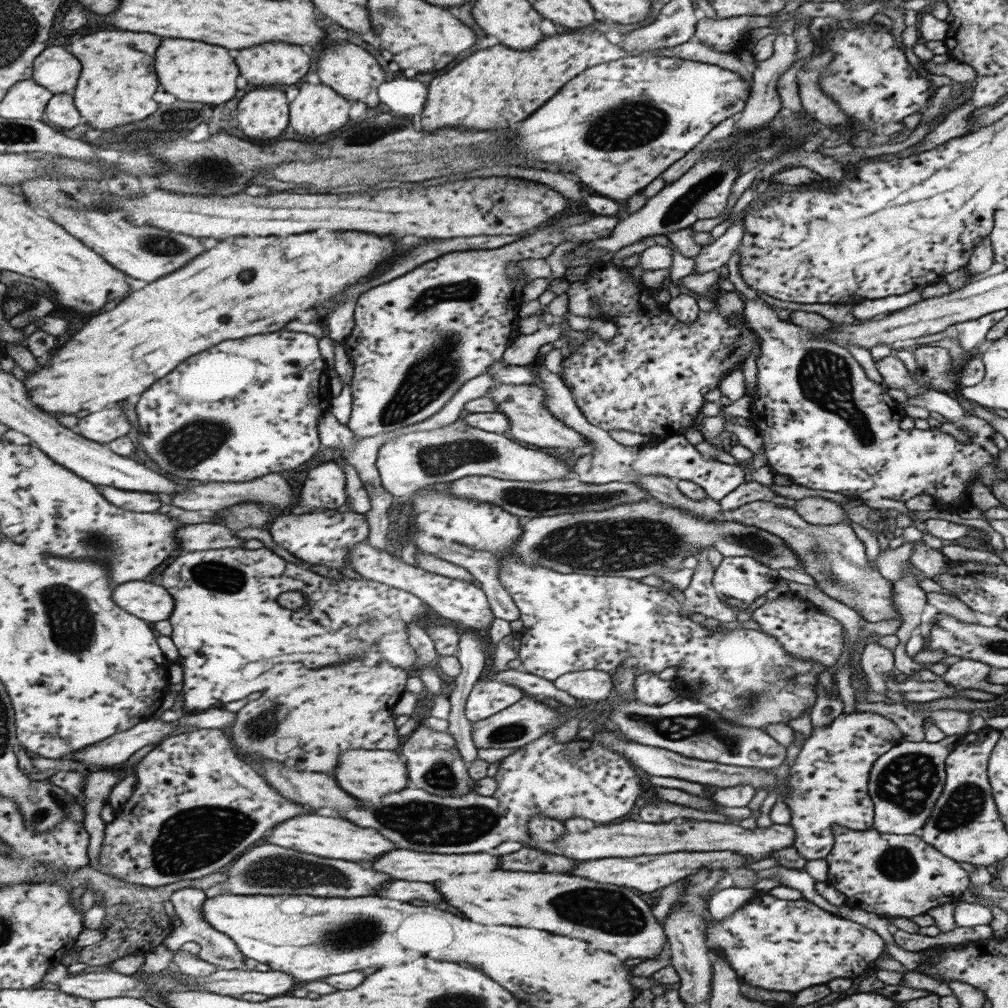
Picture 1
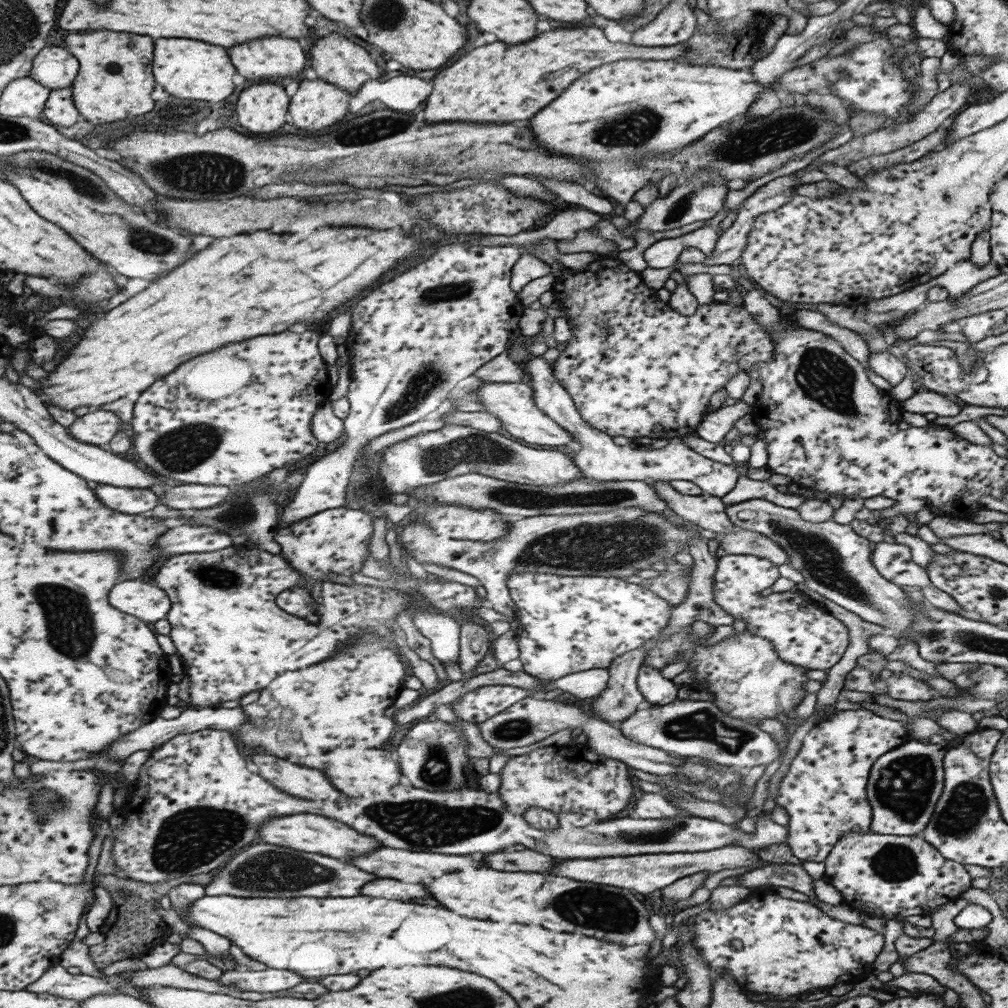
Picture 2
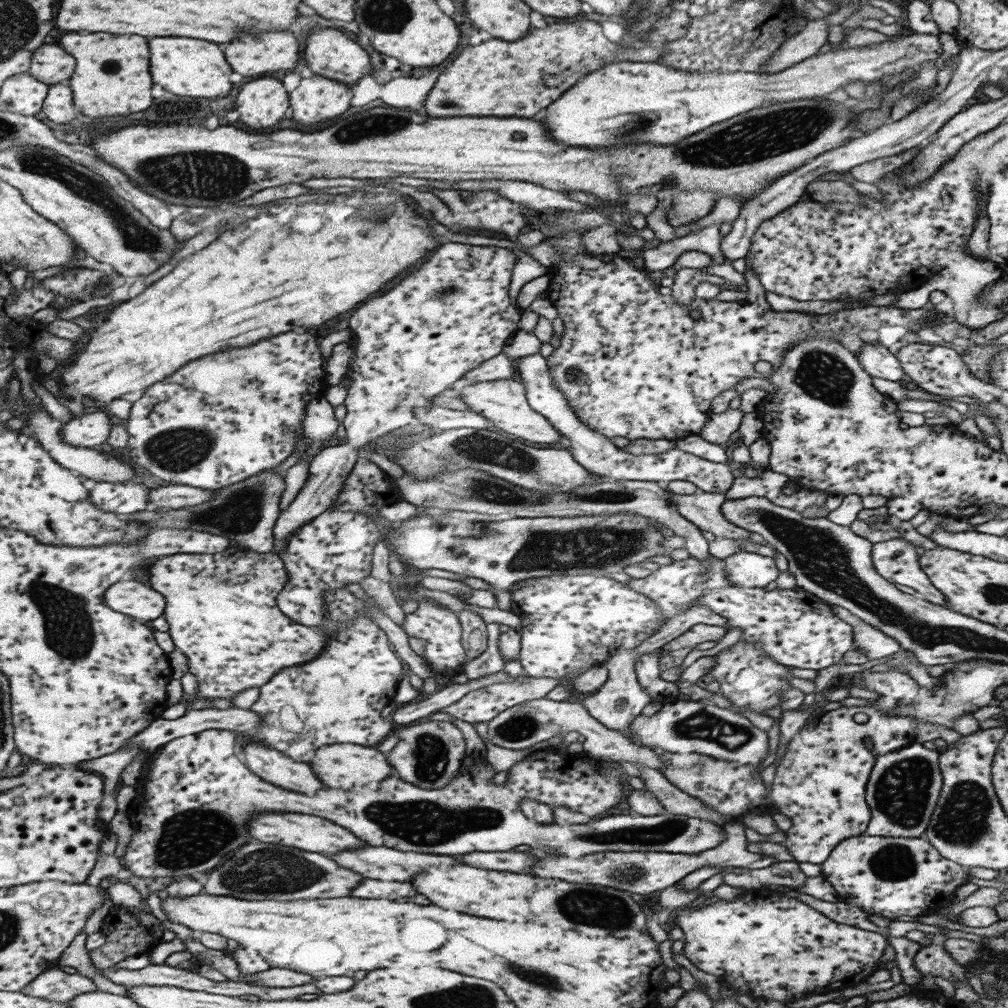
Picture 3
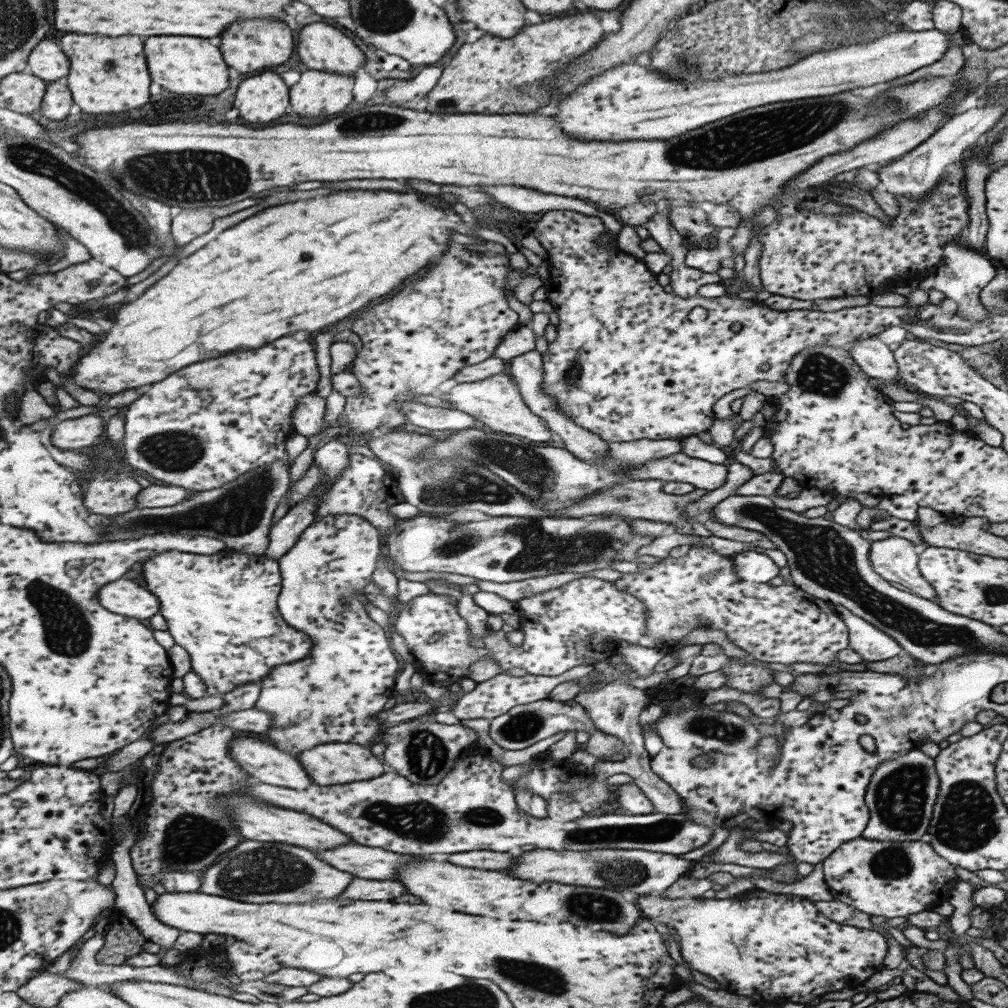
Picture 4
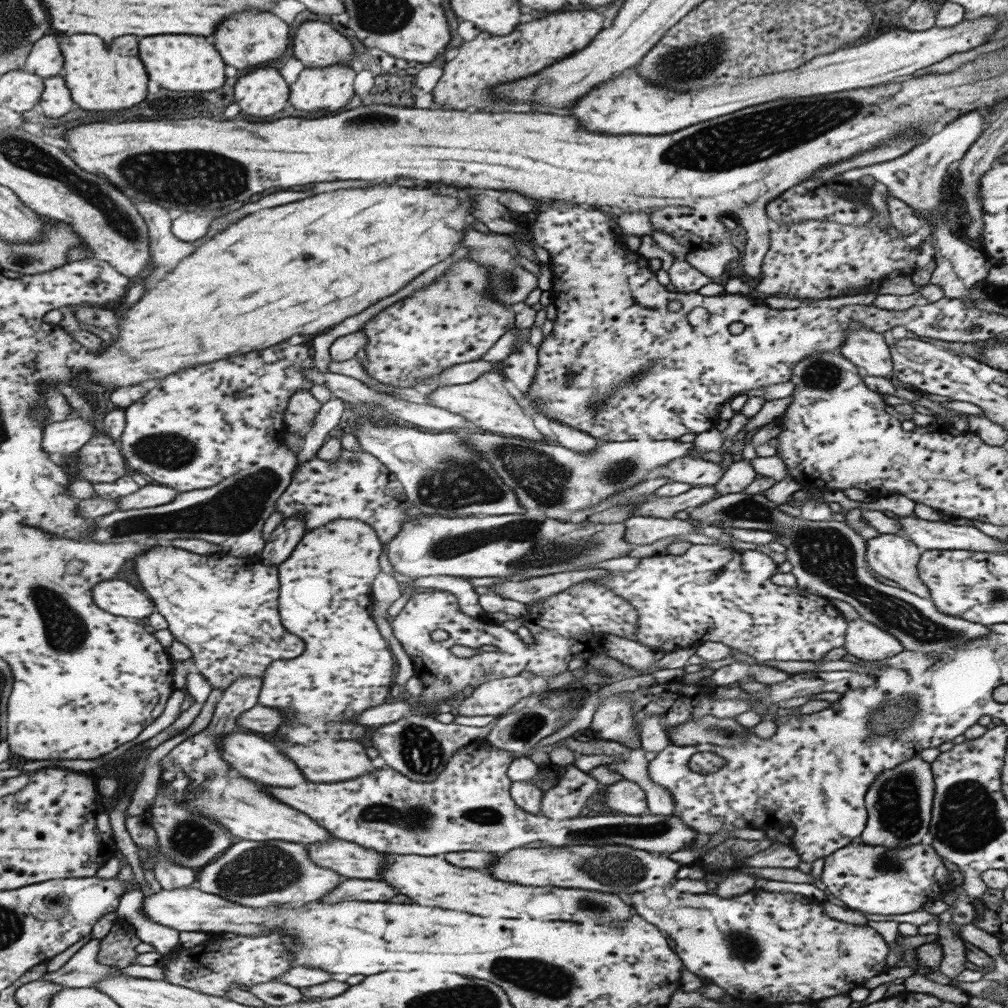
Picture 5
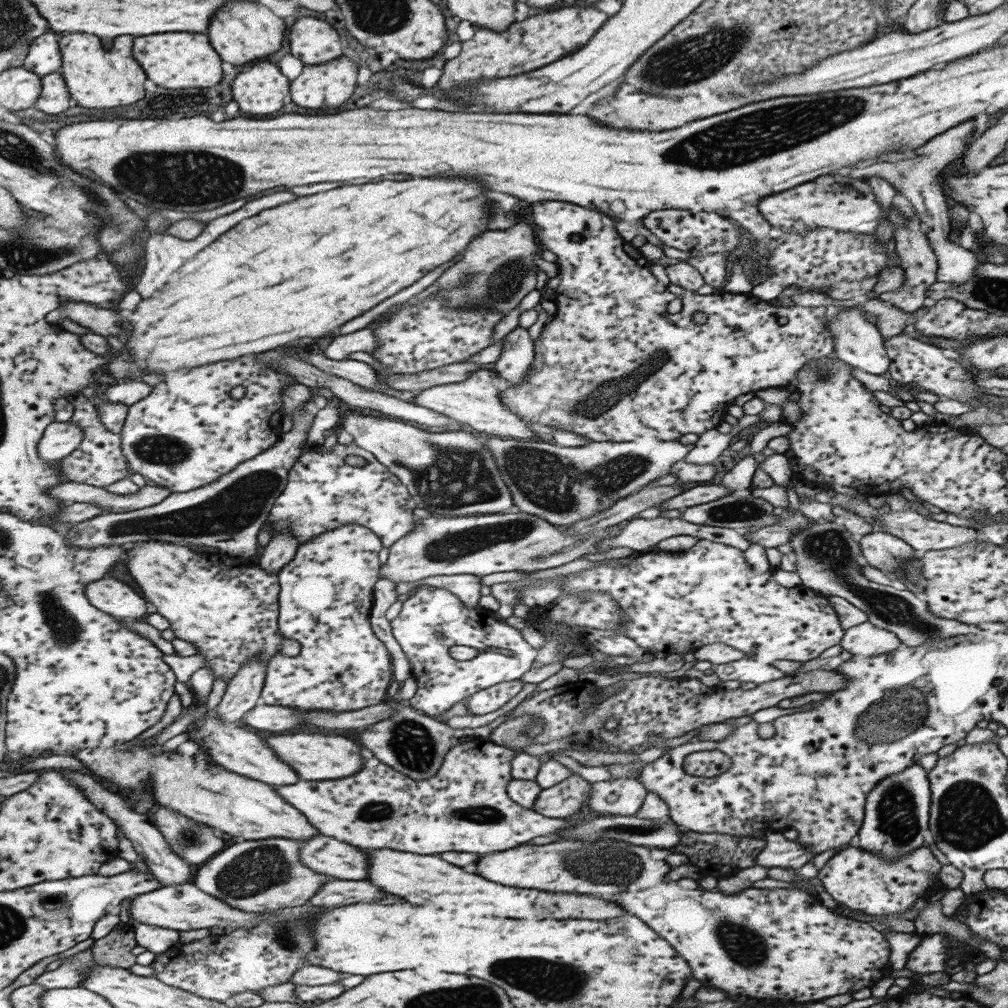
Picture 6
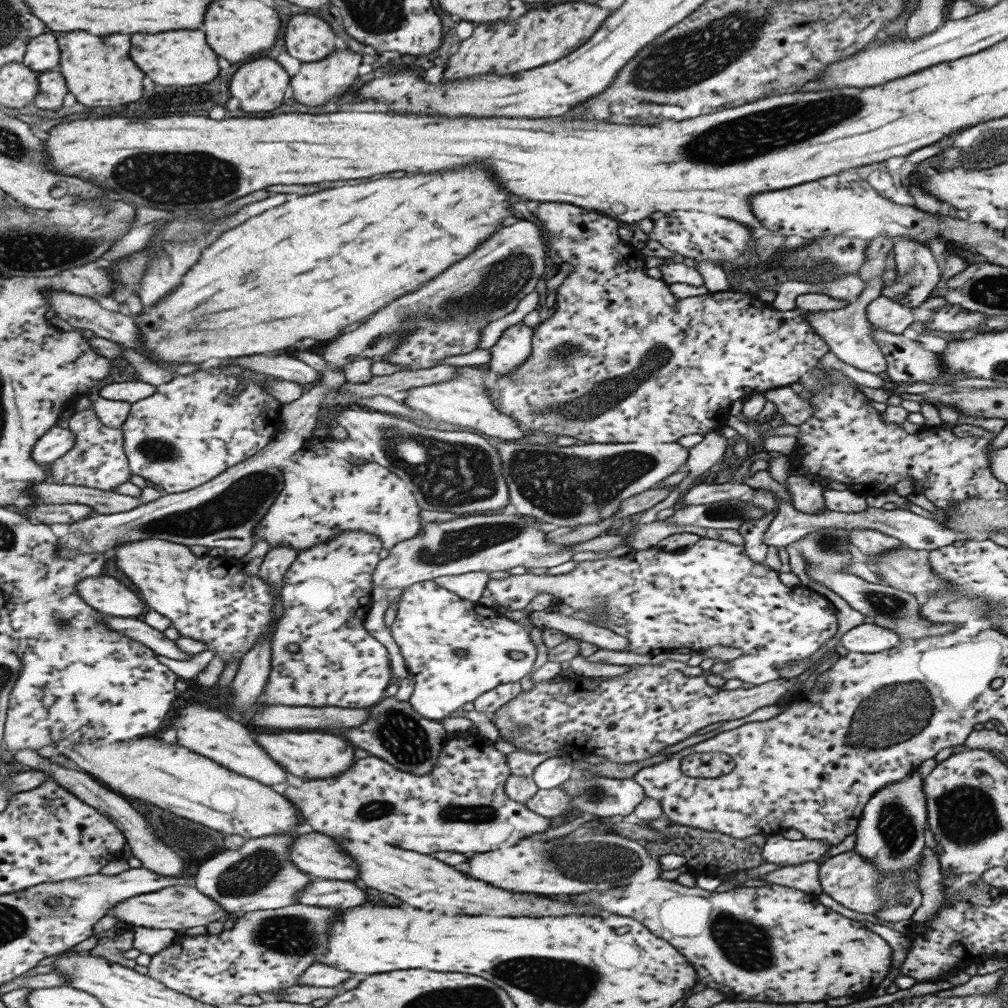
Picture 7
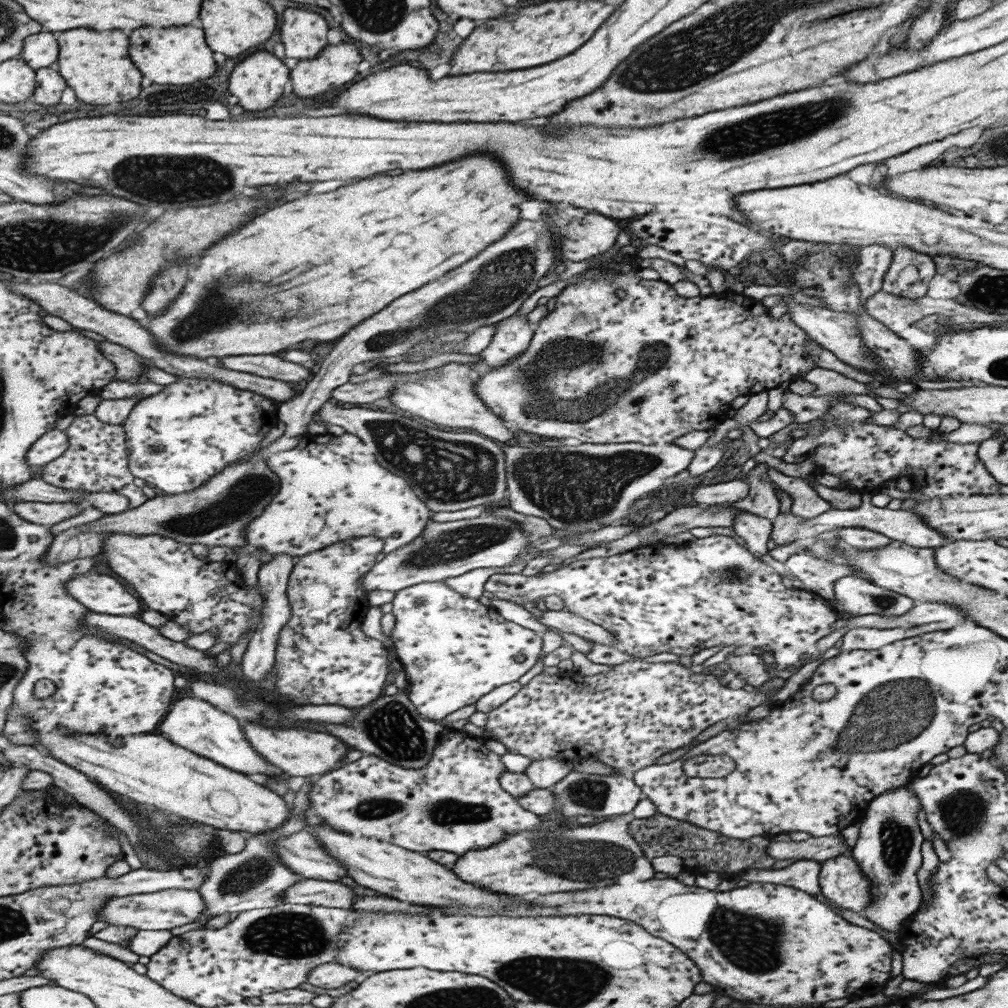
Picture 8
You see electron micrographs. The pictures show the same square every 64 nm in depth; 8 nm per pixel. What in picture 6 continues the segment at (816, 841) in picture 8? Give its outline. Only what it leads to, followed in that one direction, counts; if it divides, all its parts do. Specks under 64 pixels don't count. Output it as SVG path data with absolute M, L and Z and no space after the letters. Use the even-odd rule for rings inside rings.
M767 830L763 833L765 846L755 857L755 866L795 870L812 860L813 852L807 852L796 841L787 840L780 831Z

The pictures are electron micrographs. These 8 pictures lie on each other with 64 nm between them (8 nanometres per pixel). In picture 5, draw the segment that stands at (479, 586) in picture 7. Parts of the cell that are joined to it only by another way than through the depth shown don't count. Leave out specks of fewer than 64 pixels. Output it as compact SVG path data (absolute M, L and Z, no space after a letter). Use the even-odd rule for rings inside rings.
M447 575L424 576L406 584L413 587L434 588L455 595L459 612L463 612L463 614L467 614L471 618L477 618L484 612L477 602L478 594L475 593L474 587L466 577Z

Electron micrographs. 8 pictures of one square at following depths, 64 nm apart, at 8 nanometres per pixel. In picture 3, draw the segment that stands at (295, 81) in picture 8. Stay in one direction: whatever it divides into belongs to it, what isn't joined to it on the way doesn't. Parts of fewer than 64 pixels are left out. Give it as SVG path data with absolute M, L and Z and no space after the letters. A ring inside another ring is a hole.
M312 74L309 78L300 78L295 90L288 93L289 108L291 108L291 118L303 126L323 126L329 124L333 118L345 112L349 108L351 90L347 84L341 84L331 78L323 78Z

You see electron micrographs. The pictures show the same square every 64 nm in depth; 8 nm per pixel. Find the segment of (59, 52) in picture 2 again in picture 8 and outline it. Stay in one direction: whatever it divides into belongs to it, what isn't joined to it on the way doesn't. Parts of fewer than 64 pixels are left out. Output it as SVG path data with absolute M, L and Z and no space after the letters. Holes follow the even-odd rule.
M37 32L37 34L29 34L23 39L21 46L20 59L32 68L52 67L57 60L57 42L53 38L53 34L49 32Z

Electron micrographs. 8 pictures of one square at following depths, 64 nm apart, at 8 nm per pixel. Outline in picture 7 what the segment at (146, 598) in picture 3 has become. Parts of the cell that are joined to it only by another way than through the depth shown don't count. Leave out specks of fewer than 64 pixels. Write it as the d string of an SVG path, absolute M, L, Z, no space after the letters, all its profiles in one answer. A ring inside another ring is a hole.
M106 575L83 578L75 584L79 597L103 615L135 618L143 614L145 604L117 579Z

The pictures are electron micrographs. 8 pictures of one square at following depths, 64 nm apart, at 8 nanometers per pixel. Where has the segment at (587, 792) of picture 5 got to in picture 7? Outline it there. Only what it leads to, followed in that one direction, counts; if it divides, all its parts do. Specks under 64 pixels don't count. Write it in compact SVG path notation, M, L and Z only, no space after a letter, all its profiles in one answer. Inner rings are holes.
M559 785L550 789L537 789L524 806L534 814L553 818L571 809L571 802L571 795Z

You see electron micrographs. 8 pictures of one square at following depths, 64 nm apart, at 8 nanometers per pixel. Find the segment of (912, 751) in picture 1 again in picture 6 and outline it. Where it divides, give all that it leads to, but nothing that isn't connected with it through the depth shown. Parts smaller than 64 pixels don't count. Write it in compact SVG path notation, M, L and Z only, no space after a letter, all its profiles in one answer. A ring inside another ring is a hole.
M911 763L899 773L887 775L873 785L864 803L861 828L853 844L861 850L879 853L885 859L903 856L923 842L923 834L928 829L928 811L931 793L929 779L919 763Z

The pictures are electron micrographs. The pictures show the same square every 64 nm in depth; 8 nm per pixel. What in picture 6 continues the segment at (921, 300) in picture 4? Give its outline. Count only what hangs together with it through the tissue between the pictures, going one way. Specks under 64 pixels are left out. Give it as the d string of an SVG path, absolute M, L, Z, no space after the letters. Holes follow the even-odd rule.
M969 118L957 125L941 131L927 142L917 147L912 152L915 152L913 157L901 159L897 162L875 162L867 165L865 172L869 172L869 176L881 177L885 182L891 182L893 190L913 208L917 219L923 225L928 244L932 247L932 253L936 257L936 272L937 282L949 282L951 286L959 286L967 280L971 280L971 276L976 273L979 260L977 256L961 247L960 243L949 241L949 233L952 230L950 221L948 220L947 204L943 198L943 192L939 178L944 174L944 169L951 160L960 160L963 152L968 148L969 134L974 132L973 119Z

